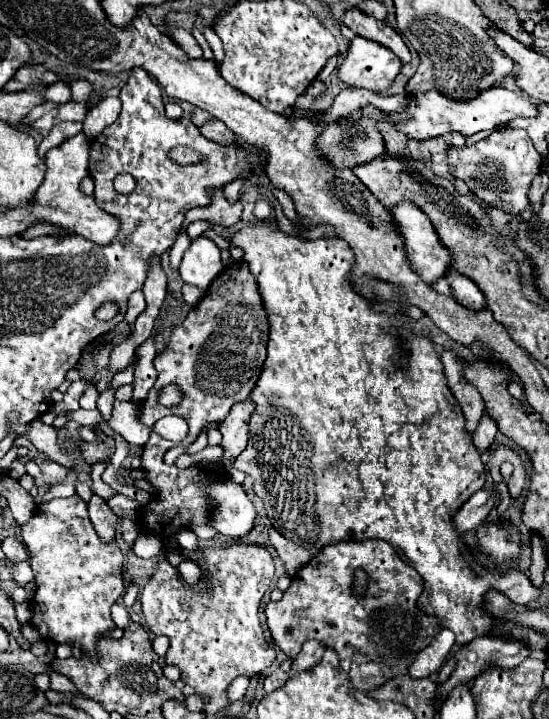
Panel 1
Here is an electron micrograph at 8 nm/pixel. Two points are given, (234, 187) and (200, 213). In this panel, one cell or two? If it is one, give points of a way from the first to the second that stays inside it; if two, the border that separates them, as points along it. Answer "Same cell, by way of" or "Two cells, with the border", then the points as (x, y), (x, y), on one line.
Two cells, with the border (223, 189), (224, 195), (228, 202), (230, 202), (230, 204), (234, 204), (235, 202), (240, 201)

